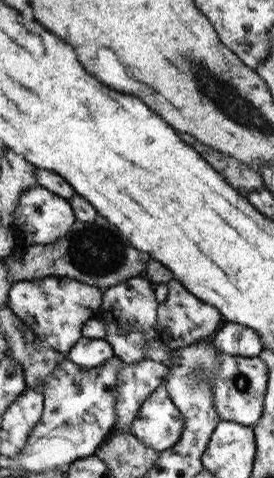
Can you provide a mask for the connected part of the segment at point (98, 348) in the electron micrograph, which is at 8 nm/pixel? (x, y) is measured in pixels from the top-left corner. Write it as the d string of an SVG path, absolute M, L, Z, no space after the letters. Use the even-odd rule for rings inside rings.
M80 337L76 345L67 353L67 358L86 369L104 364L115 356L112 345L105 339Z

